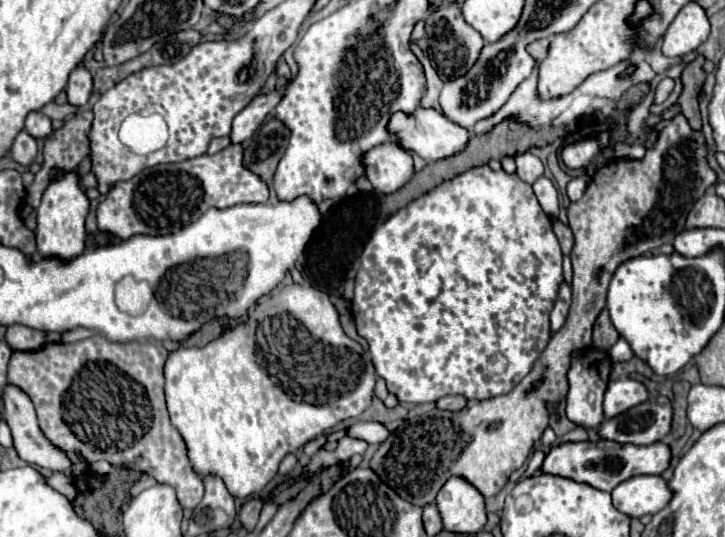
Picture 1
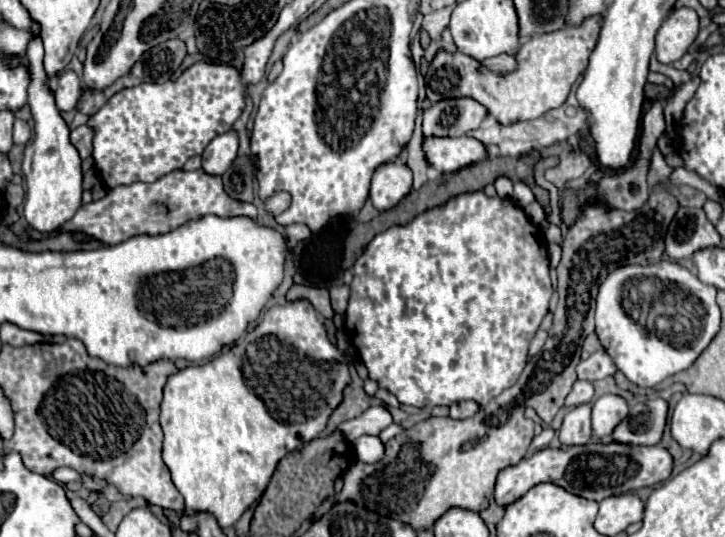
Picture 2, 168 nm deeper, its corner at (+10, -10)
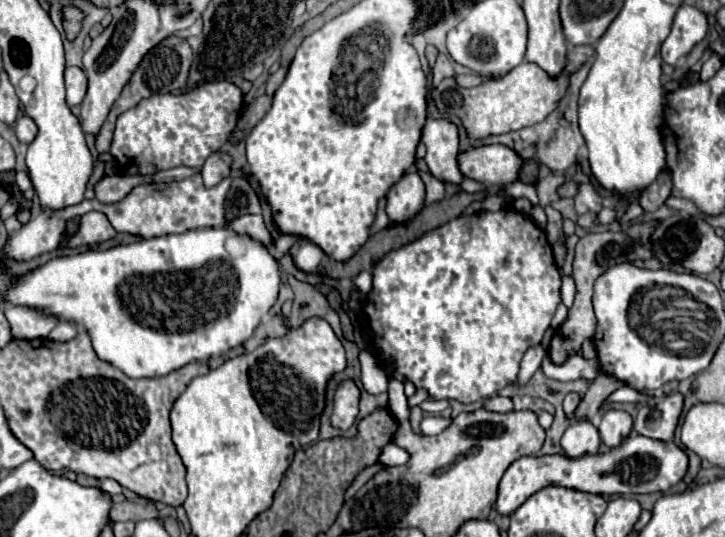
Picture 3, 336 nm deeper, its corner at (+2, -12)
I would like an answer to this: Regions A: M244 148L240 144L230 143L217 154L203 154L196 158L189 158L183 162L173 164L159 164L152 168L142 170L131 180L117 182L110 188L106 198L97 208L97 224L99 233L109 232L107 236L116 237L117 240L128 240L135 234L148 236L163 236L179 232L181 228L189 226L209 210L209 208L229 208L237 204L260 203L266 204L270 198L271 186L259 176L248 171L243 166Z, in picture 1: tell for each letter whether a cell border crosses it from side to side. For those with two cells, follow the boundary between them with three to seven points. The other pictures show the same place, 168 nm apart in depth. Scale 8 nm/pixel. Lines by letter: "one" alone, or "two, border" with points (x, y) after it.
A: one

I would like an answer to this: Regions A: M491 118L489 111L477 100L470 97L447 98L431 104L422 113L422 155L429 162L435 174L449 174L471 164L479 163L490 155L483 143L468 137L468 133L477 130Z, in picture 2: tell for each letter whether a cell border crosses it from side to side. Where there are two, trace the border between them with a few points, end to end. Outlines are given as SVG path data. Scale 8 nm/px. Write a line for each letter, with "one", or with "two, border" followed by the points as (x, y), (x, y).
A: two, border (467, 135), (445, 136), (424, 137)

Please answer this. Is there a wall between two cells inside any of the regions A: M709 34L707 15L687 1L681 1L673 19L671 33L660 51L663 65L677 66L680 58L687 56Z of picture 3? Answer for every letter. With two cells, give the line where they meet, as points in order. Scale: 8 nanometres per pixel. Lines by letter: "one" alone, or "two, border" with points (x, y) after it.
A: one

